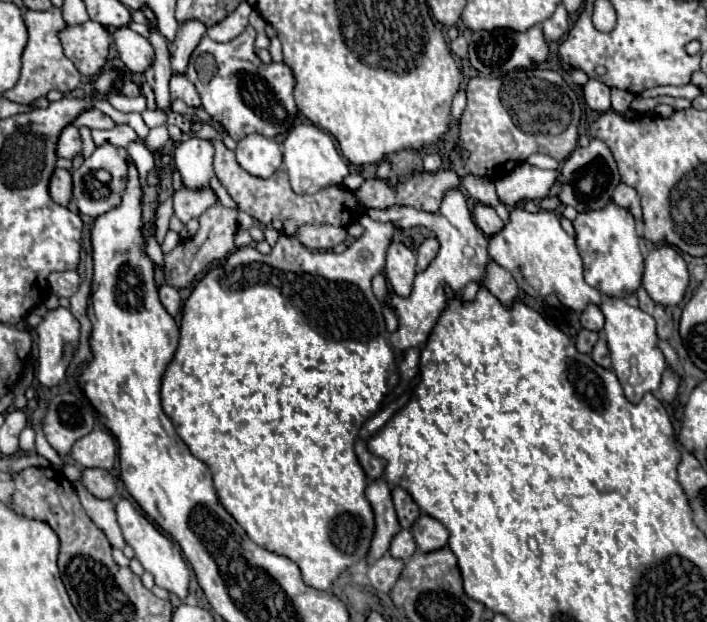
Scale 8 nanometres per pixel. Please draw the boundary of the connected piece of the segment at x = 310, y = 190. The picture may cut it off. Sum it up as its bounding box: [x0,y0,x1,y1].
[283,124,349,194]

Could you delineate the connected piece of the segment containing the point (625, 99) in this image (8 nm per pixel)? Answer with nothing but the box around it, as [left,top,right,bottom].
[611,88,633,114]

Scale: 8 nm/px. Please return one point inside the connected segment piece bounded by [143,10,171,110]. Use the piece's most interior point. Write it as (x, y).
(158, 76)

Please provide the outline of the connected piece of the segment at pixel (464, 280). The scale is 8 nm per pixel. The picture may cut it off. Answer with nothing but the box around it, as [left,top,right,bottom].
[367,190,491,358]

